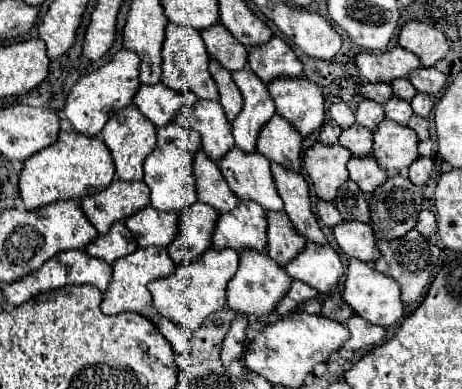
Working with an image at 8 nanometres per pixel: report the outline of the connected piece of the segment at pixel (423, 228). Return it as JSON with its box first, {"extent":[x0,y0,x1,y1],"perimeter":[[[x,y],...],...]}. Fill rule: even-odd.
{"extent":[415,210,437,236],"perimeter":[[[423,210],[419,214],[417,226],[415,226],[423,236],[431,236],[437,230],[437,222],[435,222],[435,214],[431,210]]]}

